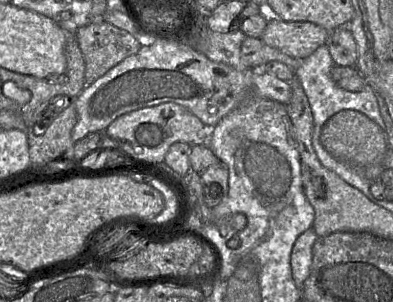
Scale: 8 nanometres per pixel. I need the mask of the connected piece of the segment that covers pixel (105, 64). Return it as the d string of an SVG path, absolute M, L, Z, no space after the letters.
M106 21L80 27L75 32L75 37L85 60L86 85L102 77L125 58L137 54L142 47L131 33Z

